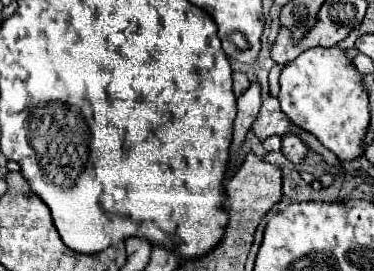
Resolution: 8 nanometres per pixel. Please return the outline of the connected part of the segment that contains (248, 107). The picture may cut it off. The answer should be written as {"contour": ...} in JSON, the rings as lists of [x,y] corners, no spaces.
{"contour":[[[250,83],[248,91],[242,93],[242,97],[238,97],[238,115],[234,121],[234,141],[232,141],[232,165],[236,159],[238,147],[246,137],[246,131],[250,129],[250,125],[254,123],[260,111],[260,103],[262,103],[262,91],[258,83]]]}

